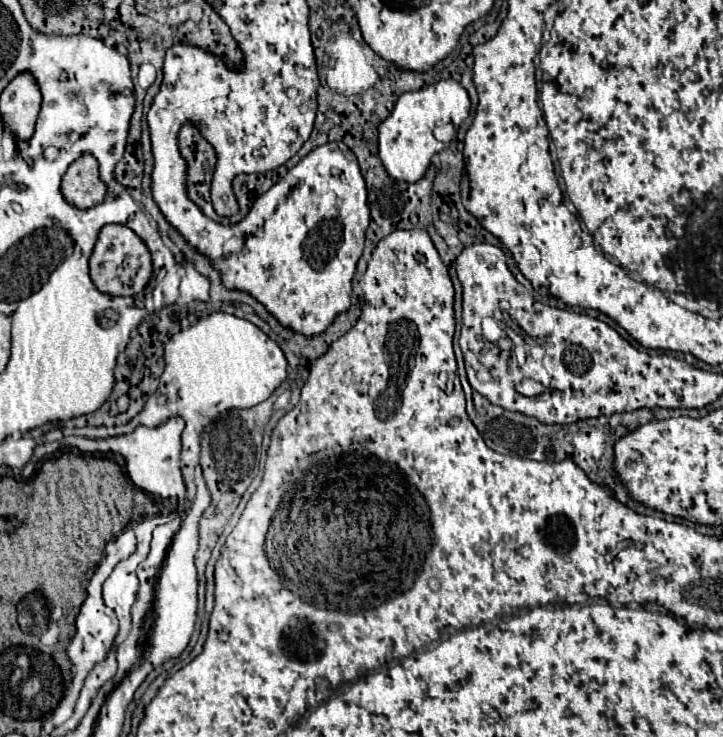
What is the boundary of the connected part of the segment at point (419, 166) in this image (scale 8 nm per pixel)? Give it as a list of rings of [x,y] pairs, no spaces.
[[[440,80],[432,86],[404,92],[394,110],[386,120],[378,124],[378,140],[380,140],[380,160],[386,172],[398,182],[416,182],[424,176],[430,160],[438,154],[444,144],[432,136],[436,126],[452,122],[460,126],[462,120],[468,118],[470,112],[470,98],[468,92],[456,80]]]

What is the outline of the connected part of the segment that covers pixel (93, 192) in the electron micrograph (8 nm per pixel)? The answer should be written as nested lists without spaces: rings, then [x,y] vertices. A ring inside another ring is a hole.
[[[82,154],[74,160],[62,178],[64,198],[82,210],[104,200],[106,192],[102,192],[102,188],[106,188],[106,184],[98,178],[98,160],[92,154]]]

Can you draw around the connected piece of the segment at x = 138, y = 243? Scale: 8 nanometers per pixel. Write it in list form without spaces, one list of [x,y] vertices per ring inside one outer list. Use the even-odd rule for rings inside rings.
[[[109,224],[100,230],[96,248],[90,256],[90,276],[100,292],[112,296],[136,296],[152,280],[150,250],[128,226]]]

